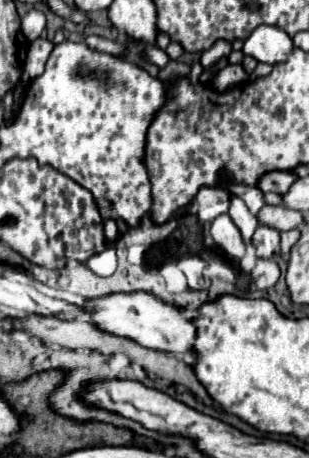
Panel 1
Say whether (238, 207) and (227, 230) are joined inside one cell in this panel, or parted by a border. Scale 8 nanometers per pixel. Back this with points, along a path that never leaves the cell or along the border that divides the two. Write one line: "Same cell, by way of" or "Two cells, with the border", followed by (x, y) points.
Two cells, with the border (228, 213), (233, 223), (239, 228), (246, 246)

